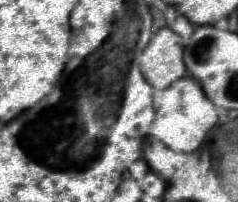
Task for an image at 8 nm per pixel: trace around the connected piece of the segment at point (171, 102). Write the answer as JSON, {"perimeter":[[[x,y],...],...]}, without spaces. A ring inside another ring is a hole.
{"perimeter":[[[185,75],[171,83],[155,101],[155,119],[151,123],[151,135],[159,141],[163,141],[173,151],[195,151],[207,137],[207,133],[213,129],[213,125],[219,121],[217,107],[207,99],[203,85],[191,77]]]}

